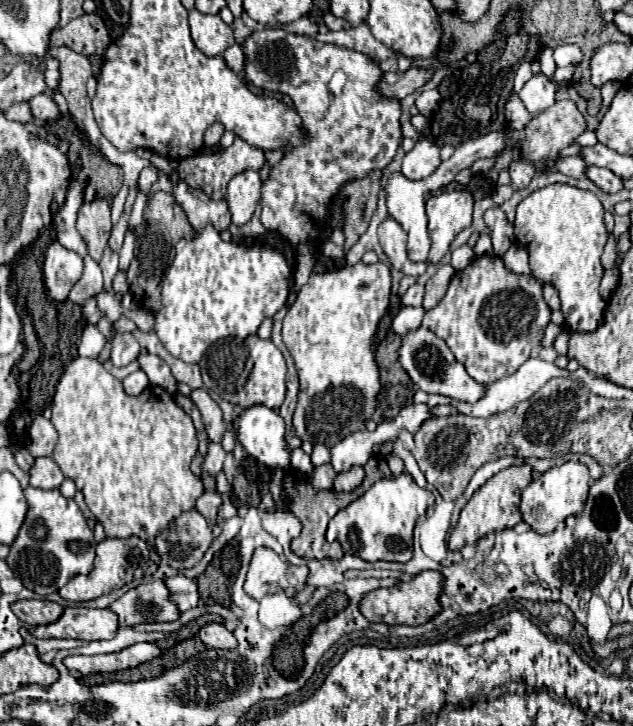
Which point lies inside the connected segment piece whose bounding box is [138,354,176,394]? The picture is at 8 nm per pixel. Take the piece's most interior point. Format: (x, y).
(157, 370)

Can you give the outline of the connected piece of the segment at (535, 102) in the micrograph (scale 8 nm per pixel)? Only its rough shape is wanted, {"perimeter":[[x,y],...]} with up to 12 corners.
{"perimeter":[[538,72],[522,86],[530,114],[552,106],[556,84]]}

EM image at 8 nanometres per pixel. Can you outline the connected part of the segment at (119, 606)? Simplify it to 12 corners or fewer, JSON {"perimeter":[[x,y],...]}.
{"perimeter":[[164,580],[128,590],[110,610],[120,626],[174,622]]}

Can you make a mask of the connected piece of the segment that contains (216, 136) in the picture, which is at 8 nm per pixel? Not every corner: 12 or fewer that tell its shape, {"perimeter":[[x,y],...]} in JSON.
{"perimeter":[[212,124],[204,134],[204,146],[216,146],[224,134],[222,124]]}

